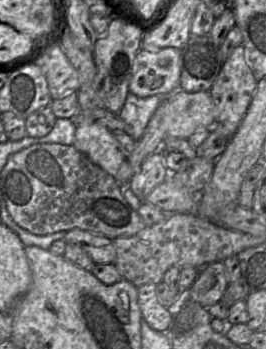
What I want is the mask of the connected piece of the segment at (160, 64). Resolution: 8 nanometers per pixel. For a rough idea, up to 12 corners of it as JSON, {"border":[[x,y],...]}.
{"border":[[140,49],[129,93],[181,89],[180,49]]}

